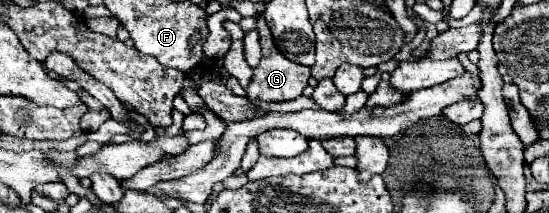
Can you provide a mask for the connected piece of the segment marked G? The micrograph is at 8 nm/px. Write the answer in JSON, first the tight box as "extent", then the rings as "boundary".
{"extent":[246,16,310,102],"boundary":[[[258,16],[258,34],[260,34],[260,46],[262,46],[262,60],[260,66],[254,70],[252,80],[246,88],[246,96],[250,98],[258,98],[258,100],[266,100],[266,102],[282,102],[282,100],[292,100],[302,96],[302,90],[308,86],[308,78],[310,78],[310,68],[290,62],[284,54],[280,54],[280,50],[274,46],[272,34],[266,26],[266,20],[262,16]]]}

